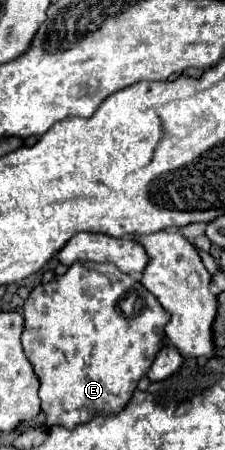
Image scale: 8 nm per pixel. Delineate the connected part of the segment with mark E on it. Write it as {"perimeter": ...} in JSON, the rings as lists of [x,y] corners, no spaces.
{"perimeter":[[[78,261],[66,275],[56,277],[52,283],[38,285],[24,303],[22,347],[40,379],[40,399],[46,425],[50,429],[74,429],[76,425],[90,421],[96,411],[120,411],[130,401],[136,381],[146,375],[160,351],[168,317],[170,315],[162,309],[156,297],[130,275],[120,273],[116,265]]]}

